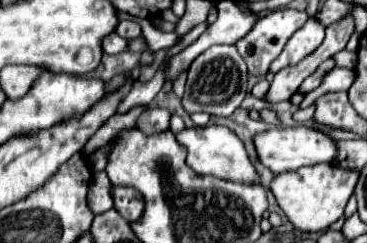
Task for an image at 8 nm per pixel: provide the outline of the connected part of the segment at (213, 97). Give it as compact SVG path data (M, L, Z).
M215 45L201 53L187 71L187 85L183 95L183 109L187 113L209 113L229 117L245 99L247 93L247 65L233 45Z

